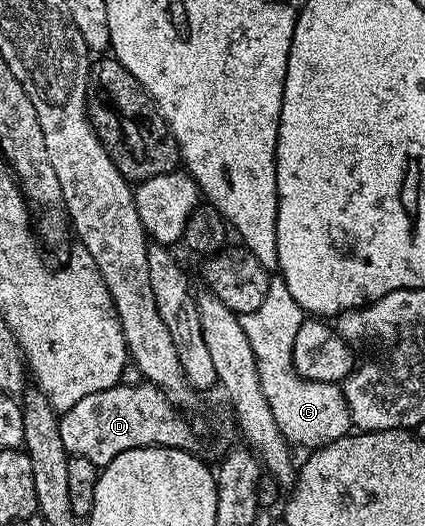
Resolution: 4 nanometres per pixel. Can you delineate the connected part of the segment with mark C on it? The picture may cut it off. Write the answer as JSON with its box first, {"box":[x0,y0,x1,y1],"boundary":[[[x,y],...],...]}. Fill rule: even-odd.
{"box":[240,273,353,449],"boundary":[[[277,273],[270,278],[263,305],[240,316],[240,321],[243,333],[247,333],[251,353],[255,355],[255,365],[259,369],[259,385],[263,385],[263,397],[267,397],[267,405],[271,405],[271,414],[275,416],[283,437],[294,448],[316,449],[326,447],[350,434],[353,418],[345,400],[345,392],[338,384],[305,379],[295,369],[295,333],[299,333],[299,325],[304,323],[306,318],[306,312],[302,311],[295,297],[291,297],[287,281]]]}

